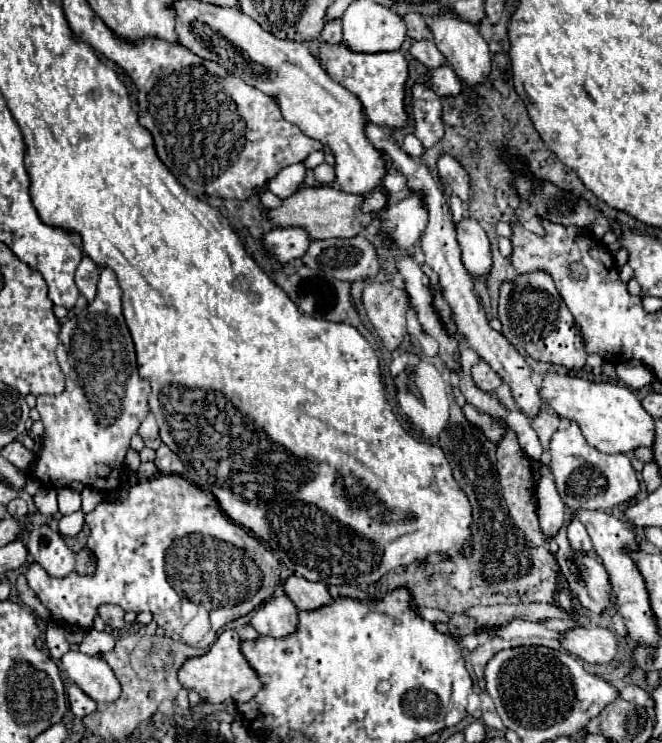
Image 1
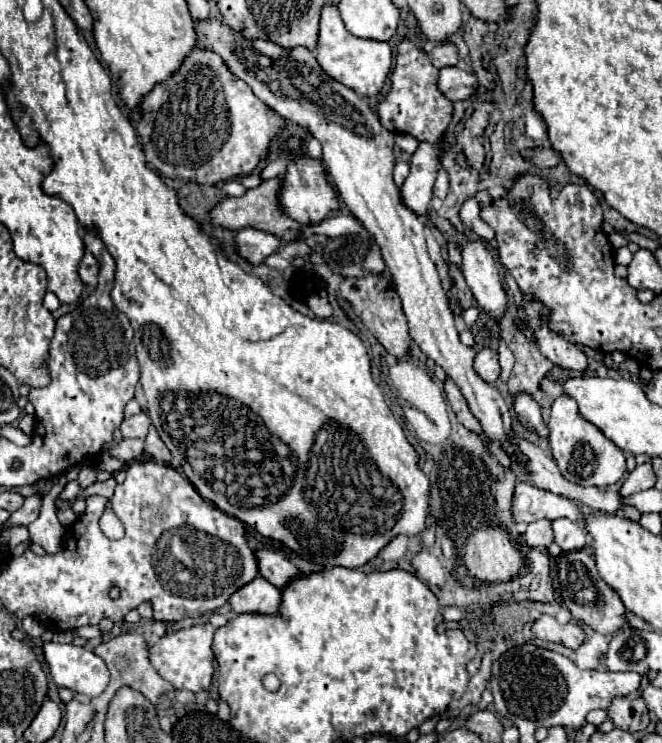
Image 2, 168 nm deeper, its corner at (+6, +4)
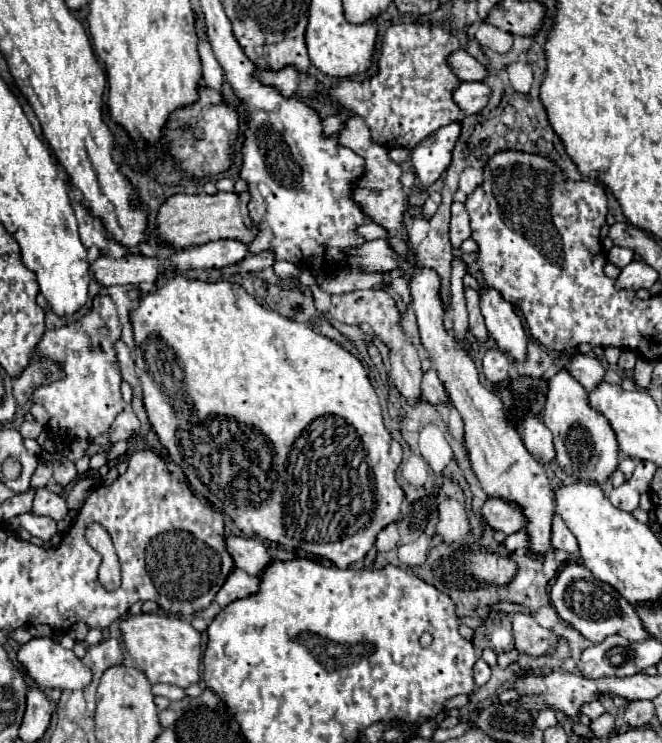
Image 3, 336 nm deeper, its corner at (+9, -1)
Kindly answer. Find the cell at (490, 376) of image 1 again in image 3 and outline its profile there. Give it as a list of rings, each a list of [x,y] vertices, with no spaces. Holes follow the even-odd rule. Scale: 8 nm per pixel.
[[[488,350],[484,354],[482,372],[484,372],[488,382],[498,384],[498,382],[506,380],[508,378],[508,370],[510,370],[510,358],[504,352],[500,352],[500,350]]]

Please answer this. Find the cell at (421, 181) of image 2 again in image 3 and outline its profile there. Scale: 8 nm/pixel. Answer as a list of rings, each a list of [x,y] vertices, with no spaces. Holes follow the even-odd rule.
[[[452,122],[448,126],[442,126],[442,130],[430,134],[430,138],[424,138],[412,150],[412,166],[420,190],[428,190],[446,172],[452,160],[452,148],[458,140],[458,134],[460,124]]]

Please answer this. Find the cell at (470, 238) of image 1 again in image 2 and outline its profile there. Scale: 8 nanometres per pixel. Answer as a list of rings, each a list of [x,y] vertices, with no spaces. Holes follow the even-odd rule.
[[[471,241],[463,247],[463,275],[473,291],[477,307],[499,321],[507,311],[507,293],[483,241]]]

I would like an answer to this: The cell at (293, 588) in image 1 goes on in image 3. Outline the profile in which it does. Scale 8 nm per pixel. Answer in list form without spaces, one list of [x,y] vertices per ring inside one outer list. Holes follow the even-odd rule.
[[[226,536],[226,548],[232,554],[236,568],[240,568],[252,576],[262,574],[262,570],[266,570],[266,566],[270,566],[270,562],[274,562],[274,558],[268,554],[268,548],[264,546],[264,542],[254,540],[254,538]]]

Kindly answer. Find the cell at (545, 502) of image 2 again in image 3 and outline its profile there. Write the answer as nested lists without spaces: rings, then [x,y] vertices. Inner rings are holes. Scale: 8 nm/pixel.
[[[488,498],[482,514],[494,530],[500,530],[504,534],[514,534],[526,526],[522,506],[514,506],[514,502],[506,502],[504,498]]]

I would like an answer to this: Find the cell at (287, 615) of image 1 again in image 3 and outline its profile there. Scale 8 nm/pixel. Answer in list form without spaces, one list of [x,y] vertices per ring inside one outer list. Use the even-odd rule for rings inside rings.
[[[236,568],[216,594],[216,602],[220,606],[228,606],[230,602],[238,598],[248,598],[250,594],[258,594],[258,578]]]

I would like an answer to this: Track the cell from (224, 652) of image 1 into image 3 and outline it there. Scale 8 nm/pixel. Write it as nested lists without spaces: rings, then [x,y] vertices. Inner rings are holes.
[[[138,614],[128,616],[120,622],[124,632],[124,648],[134,658],[134,662],[144,670],[146,678],[156,682],[174,684],[180,688],[188,688],[190,684],[200,682],[200,662],[202,662],[202,636],[188,622],[176,616],[154,616],[154,614]]]

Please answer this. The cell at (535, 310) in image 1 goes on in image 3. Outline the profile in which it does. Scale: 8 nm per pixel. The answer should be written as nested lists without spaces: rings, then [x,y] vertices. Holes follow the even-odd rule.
[[[574,354],[570,356],[570,362],[566,364],[566,370],[572,374],[572,378],[576,378],[586,390],[596,388],[602,378],[604,378],[604,368],[602,364],[586,354]]]

